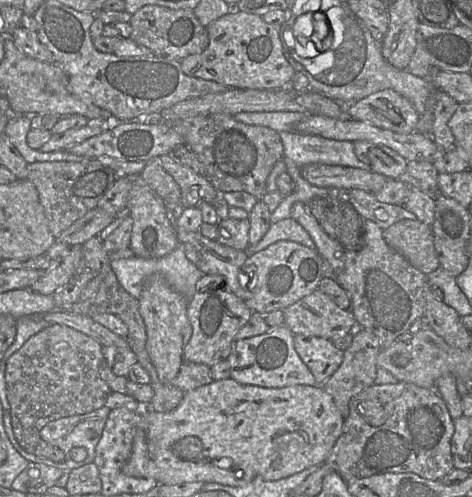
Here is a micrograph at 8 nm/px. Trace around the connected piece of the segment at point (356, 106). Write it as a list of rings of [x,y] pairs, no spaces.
[[[392,89],[375,92],[346,105],[346,115],[400,134],[416,131],[420,117],[410,101]]]

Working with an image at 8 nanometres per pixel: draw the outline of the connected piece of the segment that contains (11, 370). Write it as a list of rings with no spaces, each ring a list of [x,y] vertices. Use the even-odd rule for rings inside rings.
[[[50,324],[30,337],[8,359],[5,382],[13,432],[27,452],[55,462],[64,461],[64,452],[44,441],[40,430],[49,422],[105,406],[112,391],[99,372],[104,360],[103,346],[97,340],[60,324]]]

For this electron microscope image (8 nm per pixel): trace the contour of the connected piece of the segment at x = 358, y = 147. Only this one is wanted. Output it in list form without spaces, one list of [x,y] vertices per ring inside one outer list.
[[[359,140],[354,142],[356,157],[367,164],[371,171],[389,179],[403,178],[407,161],[396,151],[382,144]]]

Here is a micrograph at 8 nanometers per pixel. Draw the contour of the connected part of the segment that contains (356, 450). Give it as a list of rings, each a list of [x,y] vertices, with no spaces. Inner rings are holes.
[[[412,383],[373,384],[349,401],[349,413],[344,419],[342,432],[324,463],[330,465],[345,481],[384,473],[415,473],[425,479],[440,480],[454,469],[451,439],[454,420],[435,389],[425,389]],[[363,400],[374,400],[383,406],[387,420],[380,426],[371,426],[358,410]]]

